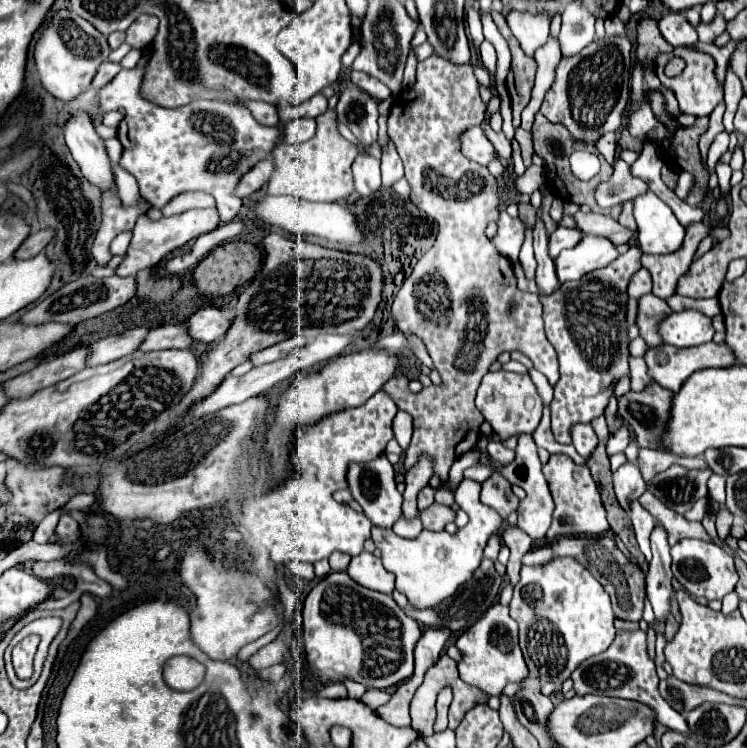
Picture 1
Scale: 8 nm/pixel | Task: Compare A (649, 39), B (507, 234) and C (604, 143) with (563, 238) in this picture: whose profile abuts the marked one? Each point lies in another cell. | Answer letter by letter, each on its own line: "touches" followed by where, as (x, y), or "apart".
A: apart
B: apart
C: apart

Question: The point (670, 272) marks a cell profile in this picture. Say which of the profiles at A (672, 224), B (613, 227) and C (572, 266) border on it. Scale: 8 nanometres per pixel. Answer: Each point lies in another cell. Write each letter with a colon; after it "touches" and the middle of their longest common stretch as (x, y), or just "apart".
A: touches (668, 253)
B: apart
C: apart

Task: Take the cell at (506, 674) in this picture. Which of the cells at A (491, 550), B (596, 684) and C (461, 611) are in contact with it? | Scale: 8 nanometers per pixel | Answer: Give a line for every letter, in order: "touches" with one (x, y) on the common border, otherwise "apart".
A: apart
B: apart
C: touches (481, 615)

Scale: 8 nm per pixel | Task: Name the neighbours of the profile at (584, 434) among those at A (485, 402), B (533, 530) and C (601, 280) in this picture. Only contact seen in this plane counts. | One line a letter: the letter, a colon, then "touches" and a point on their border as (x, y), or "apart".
A: apart
B: apart
C: touches (572, 426)

